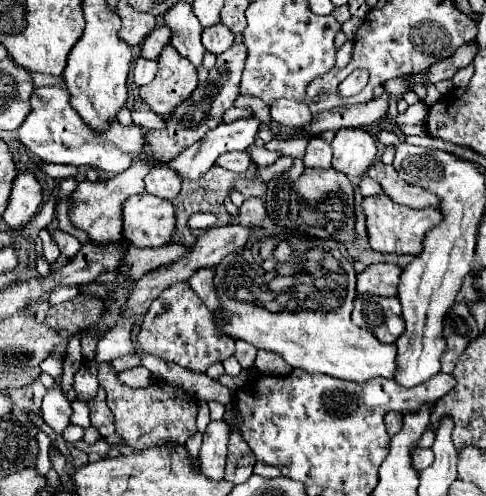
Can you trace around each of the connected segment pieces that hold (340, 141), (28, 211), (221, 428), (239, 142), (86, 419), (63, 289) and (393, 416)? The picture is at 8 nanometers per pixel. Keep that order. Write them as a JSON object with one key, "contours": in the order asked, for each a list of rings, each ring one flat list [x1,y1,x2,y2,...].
{"contours":[[[364,128,338,130,330,146,334,152,332,168,350,178,360,178,376,158,374,136]],[[22,172,12,182,10,202,2,216,10,230,26,226,42,206,42,188,32,172]],[[210,422,206,432,204,432,204,440,202,440,202,448,200,448,200,472,204,472,206,478,210,480,222,480,224,478,224,462,226,462,226,444,228,444,228,424,226,422]],[[256,116,238,118,230,124,222,122,166,166,176,170,182,178,198,180,214,166,214,160,220,154,232,150,246,150,254,142,258,128,260,120]],[[78,400,72,402,70,424,82,426,82,428,88,428,88,426,90,426,90,410,88,410,88,402,78,402]],[[58,286,58,288,54,288,50,294,48,294,48,304,50,306,56,306,56,304,62,304,62,302,66,302,66,300,72,300,72,298,76,298,80,294,80,288,78,286]],[[388,412,386,418,384,418,384,424,386,424,388,436,394,436,396,432,400,432,400,426,402,426,402,414,398,414,398,412]]]}

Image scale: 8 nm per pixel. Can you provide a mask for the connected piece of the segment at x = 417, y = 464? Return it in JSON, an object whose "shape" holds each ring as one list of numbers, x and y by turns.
{"shape":[[416,448,412,452,412,464,414,464,414,468,418,472,424,470,424,468,428,468,432,464,432,460,434,460,434,454,432,454,430,448]]}

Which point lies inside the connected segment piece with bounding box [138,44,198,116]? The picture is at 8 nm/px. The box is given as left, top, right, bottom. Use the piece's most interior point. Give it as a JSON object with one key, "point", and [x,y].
{"point":[176,78]}

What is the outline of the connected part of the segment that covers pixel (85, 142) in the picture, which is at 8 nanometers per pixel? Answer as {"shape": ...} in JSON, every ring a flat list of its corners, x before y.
{"shape":[[56,86,36,88,34,96,30,98,30,106,32,106,30,116,18,128,18,140,42,162,70,166,88,164,92,168,118,174,130,166,130,160,136,158,138,150,142,150,144,146,142,132,136,124,122,126,120,122,116,122,112,124,112,128,108,128,108,132,92,132,92,128,88,128,80,114,70,106,70,96,66,88]]}

